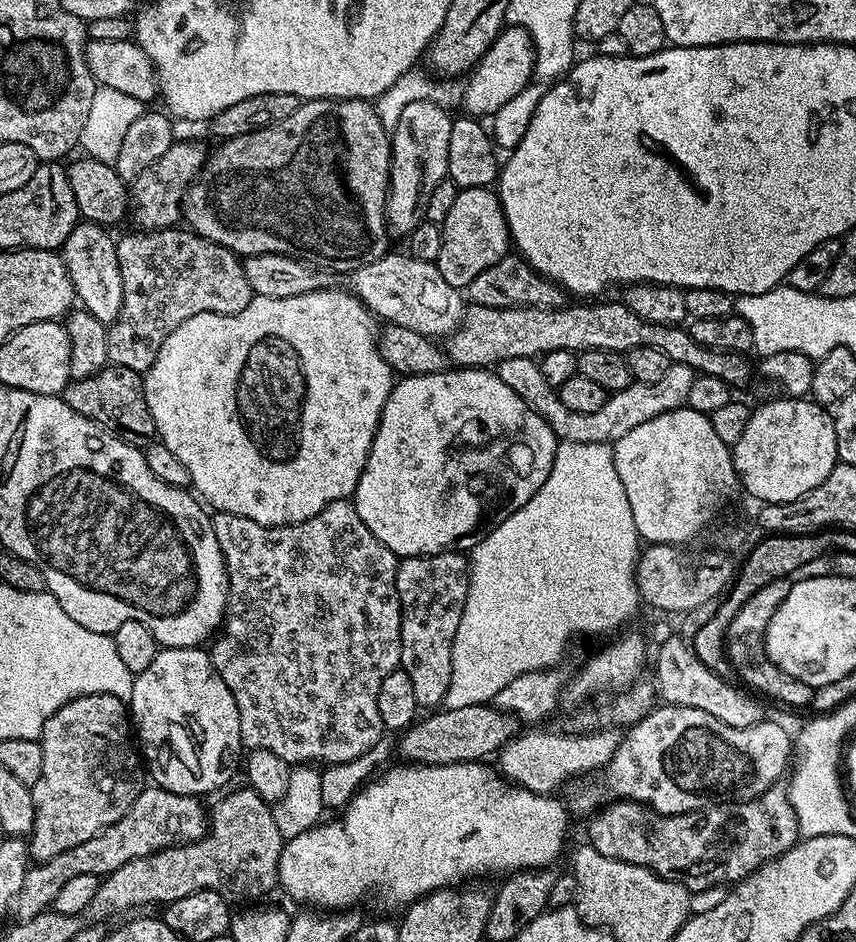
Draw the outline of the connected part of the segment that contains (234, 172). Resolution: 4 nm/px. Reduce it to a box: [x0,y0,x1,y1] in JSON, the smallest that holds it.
[183,100,392,274]

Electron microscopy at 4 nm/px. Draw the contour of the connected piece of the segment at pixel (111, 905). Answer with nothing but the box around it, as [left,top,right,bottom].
[88,786,285,922]

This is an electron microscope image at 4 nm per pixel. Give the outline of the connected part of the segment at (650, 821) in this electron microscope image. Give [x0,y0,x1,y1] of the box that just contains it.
[587,786,801,893]

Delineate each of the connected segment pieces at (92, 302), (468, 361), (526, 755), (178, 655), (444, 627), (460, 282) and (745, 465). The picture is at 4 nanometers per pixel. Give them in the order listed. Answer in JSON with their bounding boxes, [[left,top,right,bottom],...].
[[62,223,122,326],[442,302,754,389],[498,730,622,794],[130,647,242,797],[396,550,469,710],[435,188,510,290],[731,398,838,504]]

